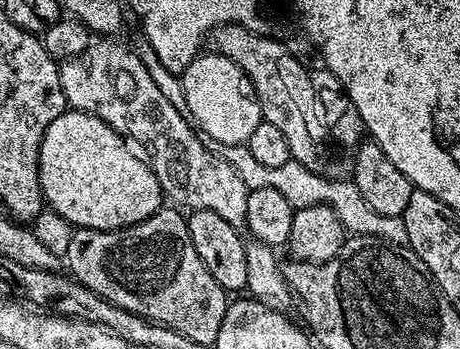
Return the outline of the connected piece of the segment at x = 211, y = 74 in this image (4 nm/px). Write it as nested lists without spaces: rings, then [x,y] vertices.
[[[213,50],[202,52],[180,77],[187,113],[207,139],[220,146],[249,143],[253,131],[264,121],[255,87],[236,62]]]

